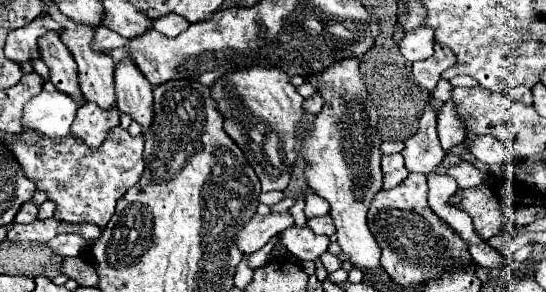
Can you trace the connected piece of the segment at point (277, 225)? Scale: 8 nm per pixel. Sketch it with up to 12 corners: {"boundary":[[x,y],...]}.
{"boundary":[[290,213],[254,215],[236,235],[242,253],[262,249],[292,223]]}

